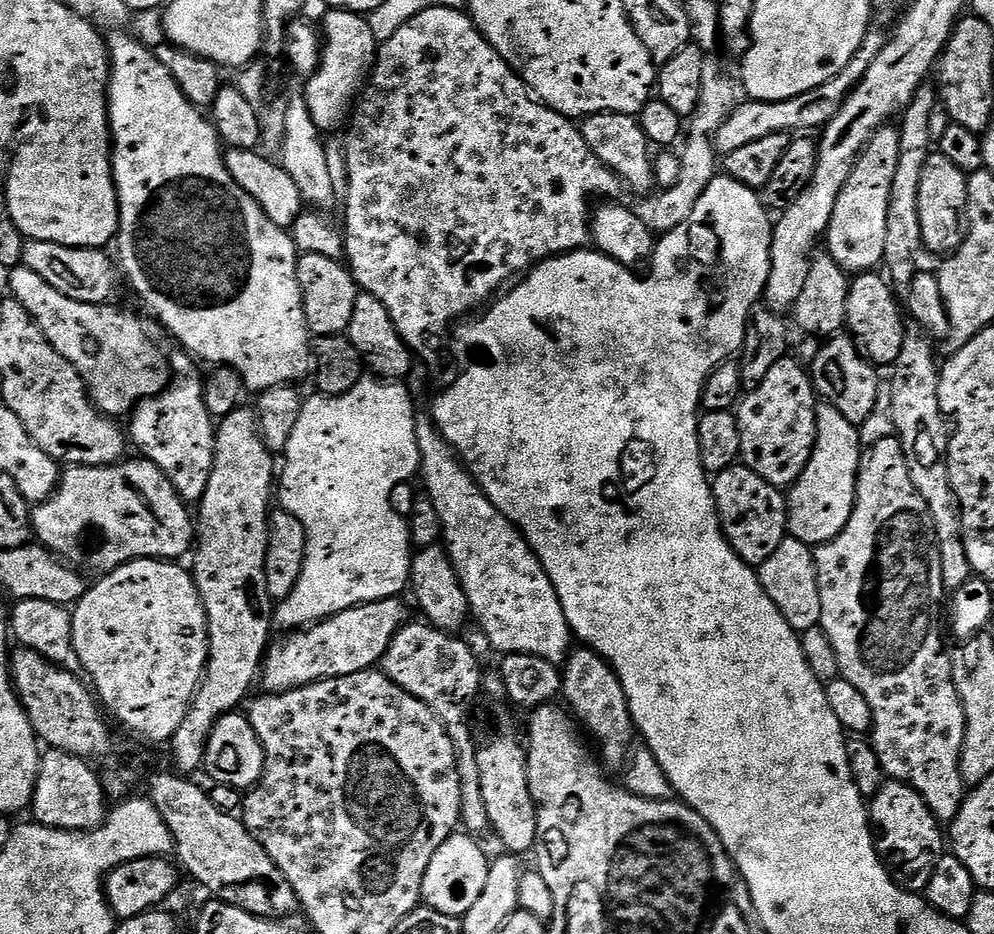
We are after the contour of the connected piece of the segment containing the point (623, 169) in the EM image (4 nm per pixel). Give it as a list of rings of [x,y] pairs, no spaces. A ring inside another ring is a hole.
[[[603,112],[583,117],[578,127],[582,138],[586,138],[586,146],[590,146],[593,154],[616,175],[625,189],[629,188],[630,191],[637,192],[637,197],[644,198],[656,188],[652,169],[654,152],[636,116]]]

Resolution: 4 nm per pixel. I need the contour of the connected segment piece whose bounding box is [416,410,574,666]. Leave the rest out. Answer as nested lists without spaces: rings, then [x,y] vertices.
[[[420,410],[416,413],[416,437],[420,451],[419,475],[424,476],[423,491],[432,499],[438,510],[443,543],[452,564],[456,567],[471,615],[480,623],[485,638],[500,651],[500,654],[510,652],[534,654],[538,658],[546,658],[554,665],[563,665],[573,647],[574,637],[566,622],[562,602],[542,562],[532,551],[519,528],[509,522],[481,492],[480,485],[473,480],[471,472],[454,455],[448,441],[432,423],[427,411]]]

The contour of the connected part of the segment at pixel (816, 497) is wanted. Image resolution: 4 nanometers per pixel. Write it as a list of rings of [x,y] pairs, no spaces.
[[[821,403],[816,409],[816,441],[812,447],[810,458],[802,470],[802,474],[796,479],[795,484],[787,489],[786,499],[788,502],[788,536],[794,540],[800,540],[809,546],[819,546],[830,542],[850,522],[850,514],[856,505],[856,479],[860,469],[860,436],[857,425],[846,422],[834,406]]]

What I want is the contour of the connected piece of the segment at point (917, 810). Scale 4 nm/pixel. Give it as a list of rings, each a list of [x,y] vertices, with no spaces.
[[[885,779],[870,797],[870,827],[876,853],[891,869],[892,879],[907,892],[923,893],[928,887],[929,870],[945,855],[946,836],[940,833],[941,821],[926,806],[922,794],[900,780]]]

